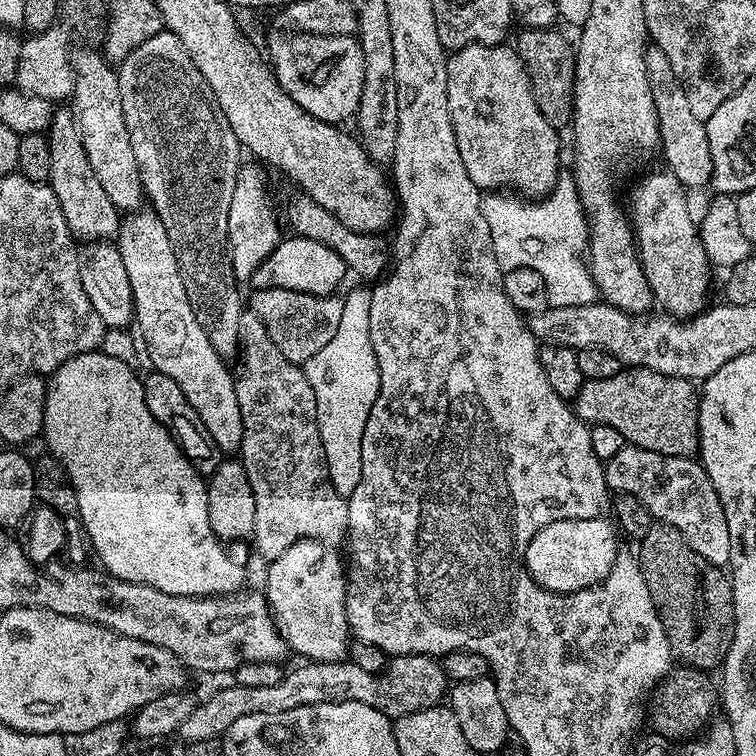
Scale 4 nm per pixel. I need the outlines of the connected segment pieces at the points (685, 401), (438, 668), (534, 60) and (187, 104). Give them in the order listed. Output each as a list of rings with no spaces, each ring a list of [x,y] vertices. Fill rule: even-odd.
[[[621,367],[614,378],[585,380],[574,401],[579,420],[591,426],[614,426],[629,444],[667,456],[695,457],[700,451],[700,397],[691,380],[663,376],[649,368]]]
[[[394,656],[388,661],[388,667],[383,672],[374,673],[362,670],[362,666],[343,660],[318,660],[315,662],[300,662],[297,668],[288,668],[282,682],[274,686],[238,686],[235,682],[229,683],[229,688],[220,688],[208,701],[197,703],[196,708],[182,722],[178,736],[184,739],[185,745],[198,744],[203,740],[214,740],[223,737],[230,725],[238,722],[246,714],[282,714],[286,710],[294,710],[298,706],[310,706],[322,702],[362,702],[366,706],[374,706],[383,716],[399,718],[406,714],[414,714],[418,710],[435,708],[445,699],[449,691],[450,681],[444,672],[443,663],[430,656]]]
[[[524,28],[515,33],[514,47],[522,58],[526,74],[530,78],[530,86],[534,94],[534,102],[538,102],[538,110],[542,110],[542,118],[550,122],[557,130],[564,130],[572,123],[572,91],[576,81],[576,49],[573,41],[567,40],[562,33],[552,28]]]
[[[161,30],[158,34],[154,34],[154,38],[146,38],[146,42],[142,42],[142,46],[138,46],[128,57],[119,61],[118,75],[120,89],[122,90],[122,114],[126,118],[126,130],[130,134],[130,146],[136,155],[136,167],[140,174],[140,183],[144,186],[147,199],[149,201],[152,199],[151,207],[160,215],[160,221],[166,226],[166,234],[170,234],[170,242],[176,251],[182,282],[186,286],[186,298],[190,298],[190,306],[198,318],[198,326],[202,326],[202,330],[206,330],[206,338],[210,338],[210,346],[214,346],[214,350],[222,358],[235,357],[241,349],[240,319],[246,310],[245,301],[244,304],[240,301],[240,292],[236,289],[238,281],[236,275],[232,272],[232,260],[228,257],[230,202],[234,194],[236,176],[242,167],[242,159],[240,160],[242,149],[238,138],[234,134],[234,130],[230,130],[230,122],[226,122],[226,114],[222,114],[222,110],[214,98],[214,90],[210,90],[210,86],[206,82],[206,78],[202,78],[198,66],[194,66],[194,62],[190,62],[190,54],[186,54],[182,42],[174,33]]]

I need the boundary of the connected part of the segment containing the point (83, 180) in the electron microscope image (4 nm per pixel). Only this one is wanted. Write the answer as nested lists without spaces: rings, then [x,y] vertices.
[[[60,106],[53,111],[52,121],[46,133],[50,146],[50,187],[62,206],[66,226],[80,242],[115,241],[120,235],[121,213],[106,198],[106,190],[98,183],[90,158],[86,158],[86,146],[82,146],[80,131],[71,107]]]

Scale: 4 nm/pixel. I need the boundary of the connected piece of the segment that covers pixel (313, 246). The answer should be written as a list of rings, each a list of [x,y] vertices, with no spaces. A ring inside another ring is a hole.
[[[295,234],[281,239],[280,245],[257,266],[250,284],[253,289],[281,288],[282,290],[298,290],[309,292],[315,296],[331,296],[337,291],[336,287],[349,275],[349,268],[343,259],[322,242]]]

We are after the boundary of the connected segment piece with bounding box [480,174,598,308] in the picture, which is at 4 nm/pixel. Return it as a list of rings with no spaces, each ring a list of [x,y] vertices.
[[[568,174],[561,175],[555,188],[535,202],[516,194],[504,194],[496,190],[480,201],[482,214],[486,214],[486,226],[490,226],[490,242],[494,246],[498,266],[505,272],[519,268],[538,270],[538,274],[546,278],[551,307],[597,303],[596,283],[582,255],[582,250],[588,247],[590,220],[584,215],[575,179]]]

